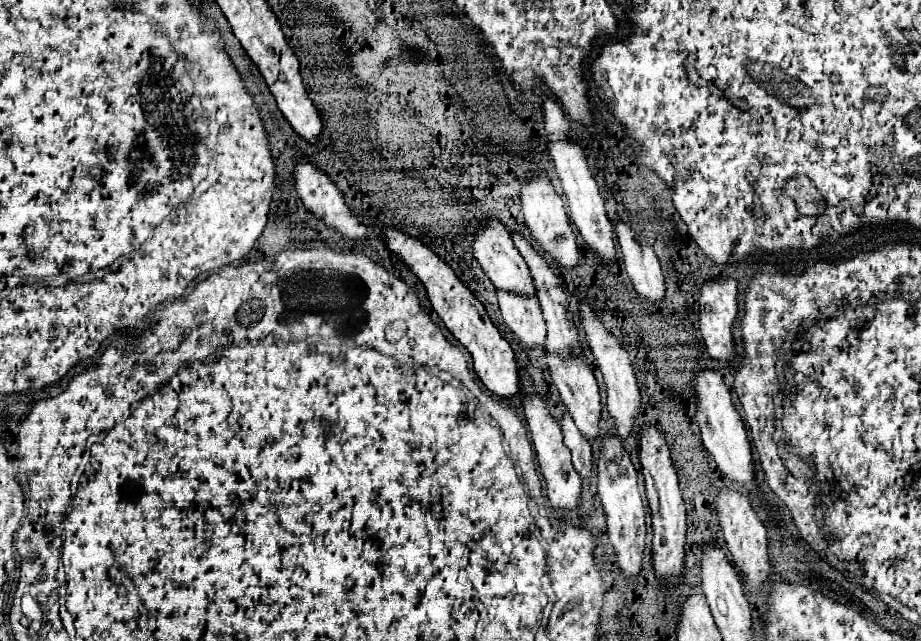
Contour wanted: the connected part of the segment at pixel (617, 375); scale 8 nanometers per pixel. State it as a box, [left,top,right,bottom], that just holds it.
[579,301,641,439]

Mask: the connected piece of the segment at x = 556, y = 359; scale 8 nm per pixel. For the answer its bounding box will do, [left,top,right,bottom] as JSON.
[545,351,601,441]

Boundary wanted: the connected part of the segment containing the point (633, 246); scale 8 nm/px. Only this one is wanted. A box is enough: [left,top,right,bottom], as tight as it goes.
[613,221,665,303]

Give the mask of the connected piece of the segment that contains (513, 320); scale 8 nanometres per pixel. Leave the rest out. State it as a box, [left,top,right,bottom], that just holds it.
[497,289,547,345]

